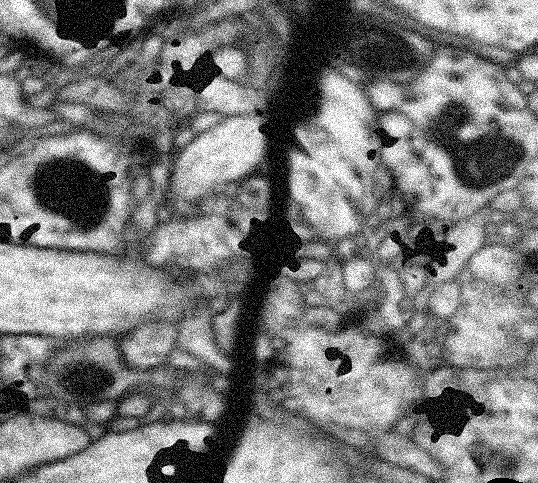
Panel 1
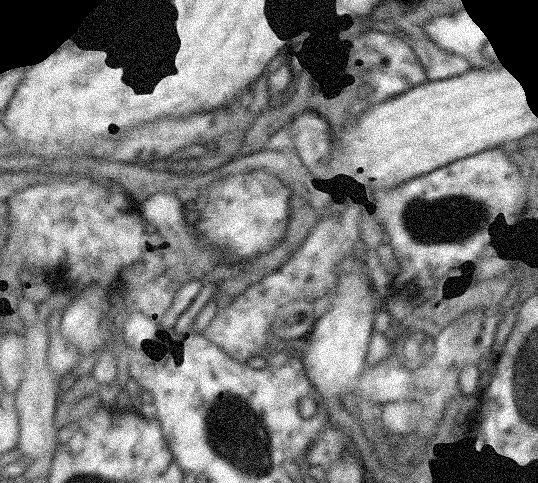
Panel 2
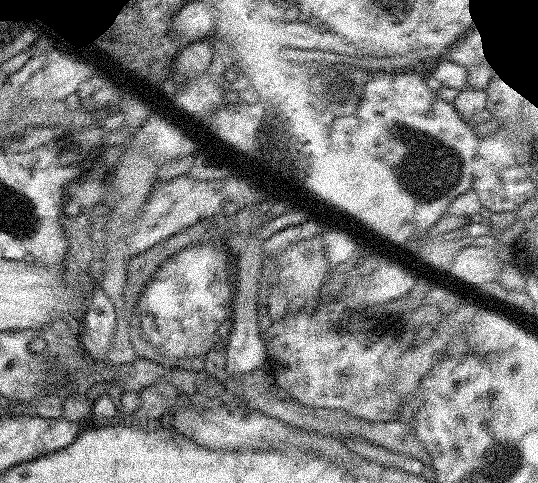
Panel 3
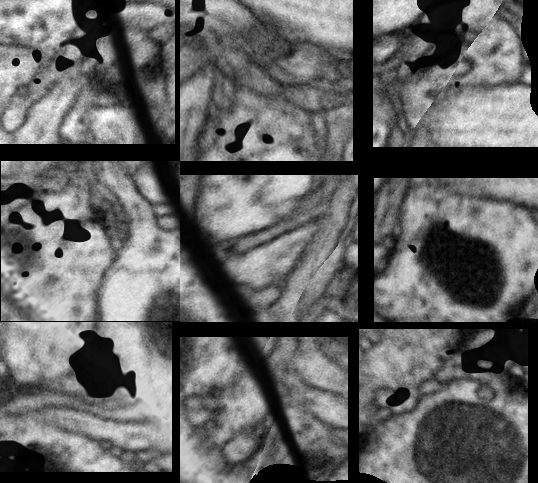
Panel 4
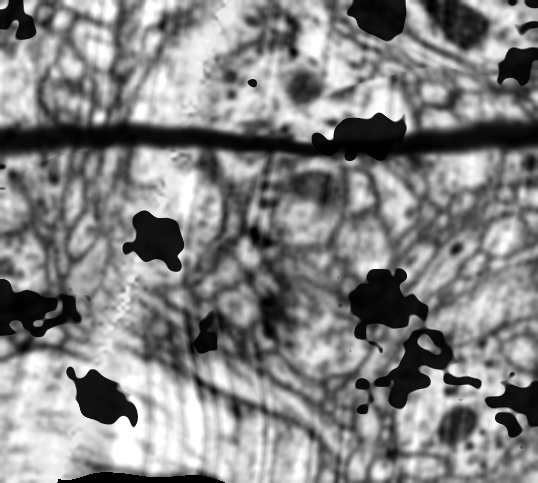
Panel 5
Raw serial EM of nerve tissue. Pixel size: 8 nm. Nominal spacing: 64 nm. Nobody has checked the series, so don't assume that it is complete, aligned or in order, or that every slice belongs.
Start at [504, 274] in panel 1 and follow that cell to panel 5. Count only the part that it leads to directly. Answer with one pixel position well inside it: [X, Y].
[503, 236]

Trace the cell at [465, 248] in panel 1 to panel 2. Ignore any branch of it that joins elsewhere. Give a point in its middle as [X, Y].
[36, 402]

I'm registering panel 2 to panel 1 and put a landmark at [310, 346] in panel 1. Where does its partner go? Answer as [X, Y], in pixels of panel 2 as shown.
[127, 242]

